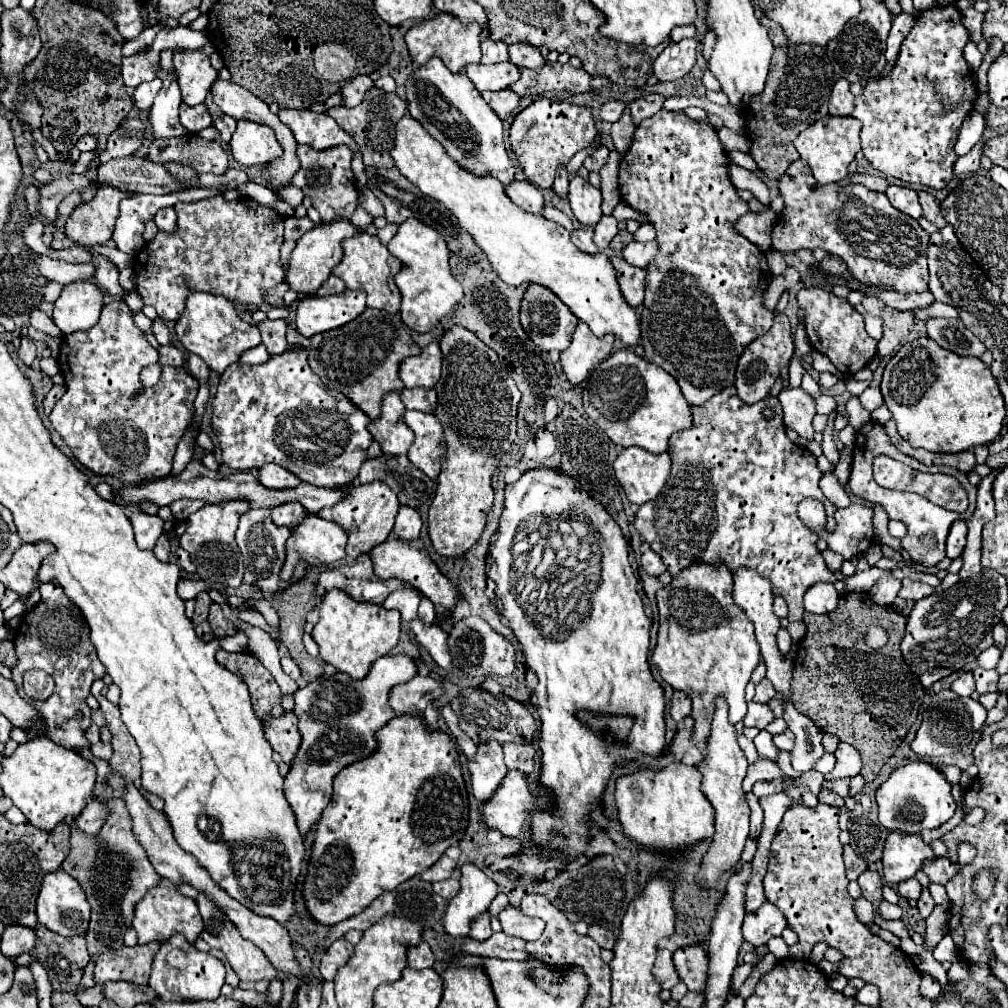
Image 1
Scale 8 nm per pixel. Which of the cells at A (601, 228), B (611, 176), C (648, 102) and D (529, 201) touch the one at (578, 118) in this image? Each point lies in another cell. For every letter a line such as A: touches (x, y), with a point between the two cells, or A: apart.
A: apart
B: apart
C: apart
D: touches (534, 185)

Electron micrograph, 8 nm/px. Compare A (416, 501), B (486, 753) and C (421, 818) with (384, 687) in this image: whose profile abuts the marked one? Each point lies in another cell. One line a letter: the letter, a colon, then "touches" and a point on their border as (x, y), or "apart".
A: apart
B: apart
C: touches (354, 763)

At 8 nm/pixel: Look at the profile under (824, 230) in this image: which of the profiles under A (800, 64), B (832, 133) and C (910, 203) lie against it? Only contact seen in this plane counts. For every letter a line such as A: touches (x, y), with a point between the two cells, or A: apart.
A: touches (788, 167)
B: touches (814, 176)
C: touches (898, 208)

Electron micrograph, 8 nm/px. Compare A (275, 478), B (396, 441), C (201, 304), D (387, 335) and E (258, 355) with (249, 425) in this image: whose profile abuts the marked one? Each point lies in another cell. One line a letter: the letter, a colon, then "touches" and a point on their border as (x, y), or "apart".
A: touches (283, 467)
B: touches (368, 430)
C: touches (229, 366)
D: touches (331, 387)
E: touches (254, 363)

